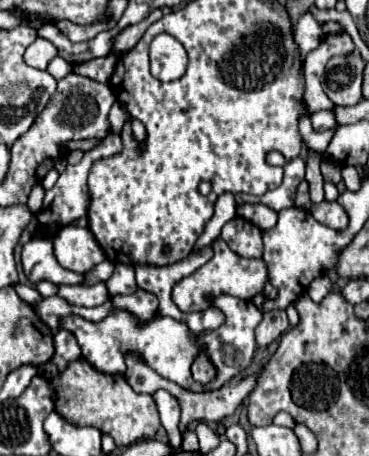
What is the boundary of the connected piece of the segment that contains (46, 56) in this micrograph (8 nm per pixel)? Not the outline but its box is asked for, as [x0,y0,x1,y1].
[24,39,56,69]

